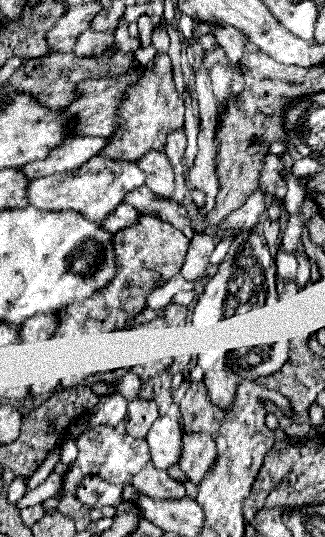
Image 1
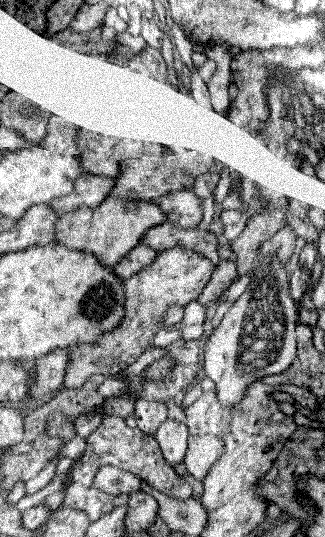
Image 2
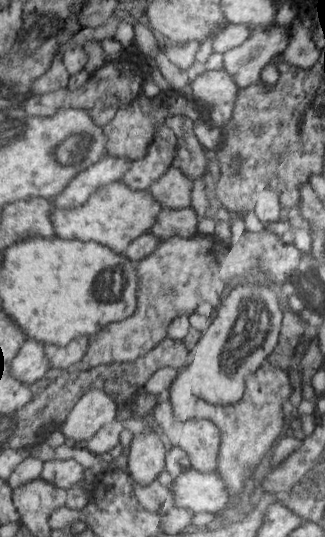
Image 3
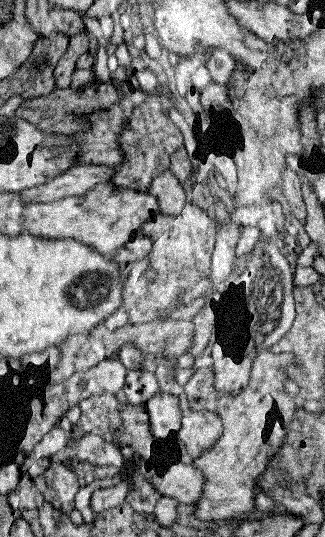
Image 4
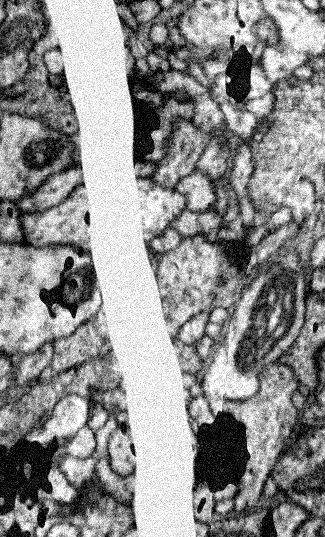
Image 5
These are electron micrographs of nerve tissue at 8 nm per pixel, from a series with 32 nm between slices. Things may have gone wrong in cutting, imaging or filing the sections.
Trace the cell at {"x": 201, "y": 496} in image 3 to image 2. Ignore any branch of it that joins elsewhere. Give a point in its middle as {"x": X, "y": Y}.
{"x": 189, "y": 517}

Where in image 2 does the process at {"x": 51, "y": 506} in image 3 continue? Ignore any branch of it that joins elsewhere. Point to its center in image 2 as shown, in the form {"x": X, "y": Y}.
{"x": 67, "y": 531}

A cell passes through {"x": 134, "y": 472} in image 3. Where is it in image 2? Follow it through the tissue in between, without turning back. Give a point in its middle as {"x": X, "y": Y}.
{"x": 173, "y": 440}

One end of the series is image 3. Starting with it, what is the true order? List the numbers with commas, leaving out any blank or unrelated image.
3, 5, 4, 1, 2

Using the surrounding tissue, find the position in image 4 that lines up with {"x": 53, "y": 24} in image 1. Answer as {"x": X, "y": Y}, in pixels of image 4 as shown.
{"x": 56, "y": 63}

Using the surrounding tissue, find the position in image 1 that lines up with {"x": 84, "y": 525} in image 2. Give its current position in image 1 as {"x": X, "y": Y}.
{"x": 72, "y": 535}

